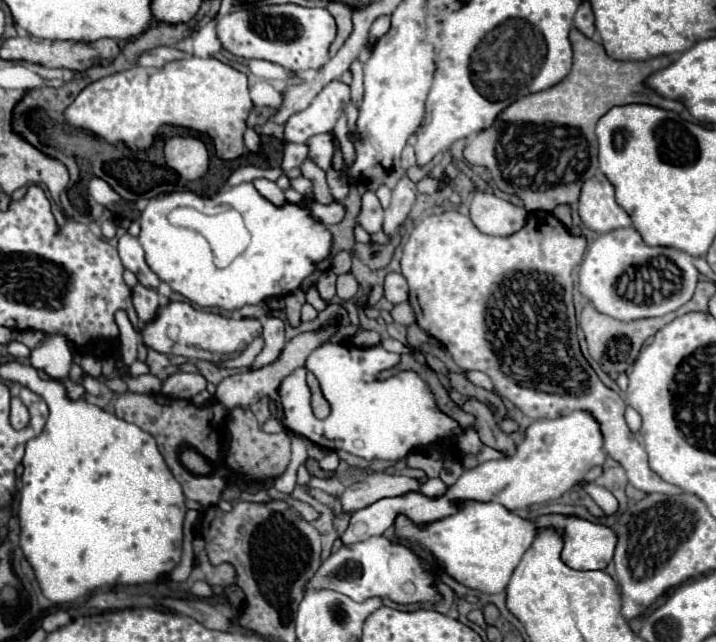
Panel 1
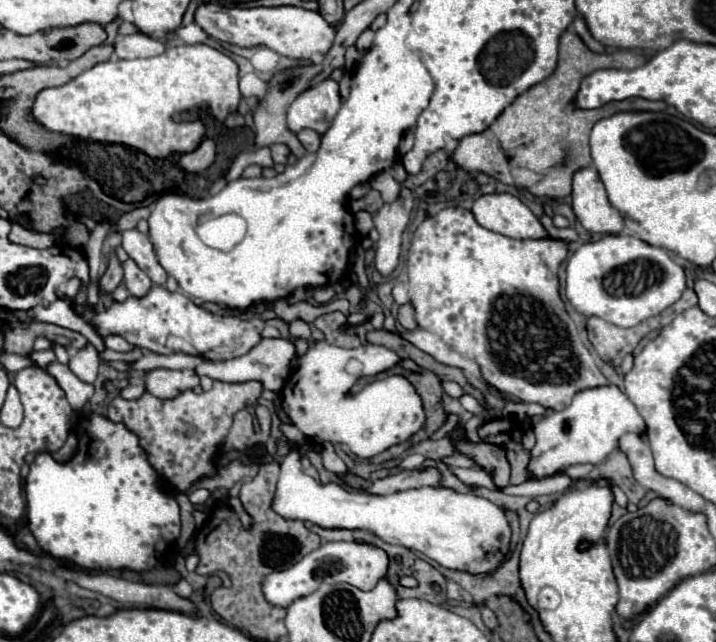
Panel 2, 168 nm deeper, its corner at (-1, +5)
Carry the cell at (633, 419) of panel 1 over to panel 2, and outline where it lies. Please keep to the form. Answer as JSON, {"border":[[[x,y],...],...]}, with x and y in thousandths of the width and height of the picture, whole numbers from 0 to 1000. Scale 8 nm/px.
{"border":[[[858,598],[813,607],[791,639],[771,642],[746,660],[749,695],[740,701],[740,738],[746,738],[746,748],[760,748],[779,732],[791,732],[791,726],[838,723],[874,673],[897,679],[899,657],[888,632]]]}

